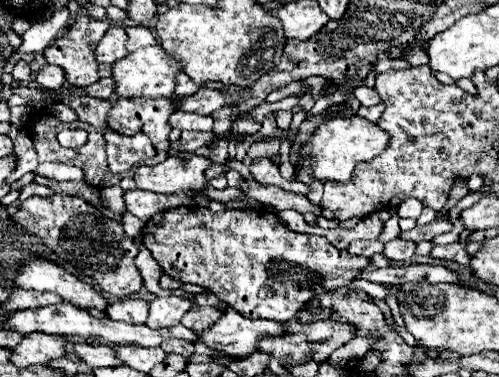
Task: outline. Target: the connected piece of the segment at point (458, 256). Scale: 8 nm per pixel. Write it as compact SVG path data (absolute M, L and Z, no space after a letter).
M464 240L448 244L448 246L434 246L432 252L430 252L430 256L436 258L436 260L450 260L450 262L456 262L460 266L468 266L470 256L466 254L464 246L466 246Z

